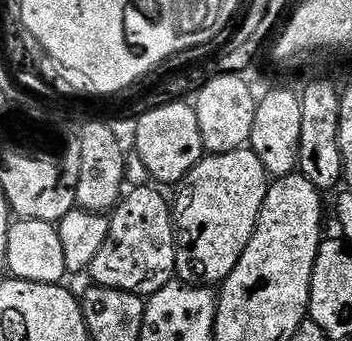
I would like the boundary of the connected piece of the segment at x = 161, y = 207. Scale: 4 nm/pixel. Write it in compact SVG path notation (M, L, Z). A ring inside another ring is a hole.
M142 185L139 189L134 189L130 194L123 196L119 200L116 208L113 210L112 216L110 217L110 233L106 237L106 242L100 247L100 251L94 255L92 263L88 267L88 273L94 276L93 284L95 286L101 287L103 289L119 289L125 293L136 293L139 297L146 299L149 298L156 291L160 291L164 286L167 285L169 281L175 280L176 270L174 264L176 263L176 255L178 254L178 247L176 244L176 217L172 212L172 205L166 202L166 197L161 188L153 187L154 189L149 189L148 186Z

